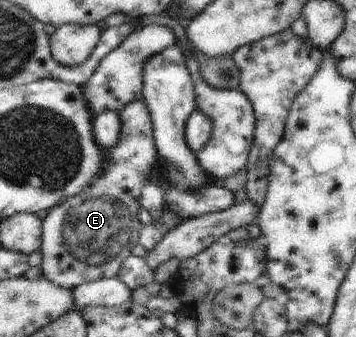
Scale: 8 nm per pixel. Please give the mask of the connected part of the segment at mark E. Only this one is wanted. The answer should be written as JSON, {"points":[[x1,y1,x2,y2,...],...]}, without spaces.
{"points":[[145,100,132,101,119,113,121,119,121,135,115,147,109,149,110,157,104,161,99,177,75,197,69,197,61,204,57,204,48,211,42,225,42,243,39,251,43,255,41,271,43,278,57,287,74,289,82,283,112,278,119,273,120,265,127,261,128,249,131,249,131,231,139,220,139,198,143,187,149,183,149,173,157,165,157,148,153,139,153,125,151,115,145,105]]}

